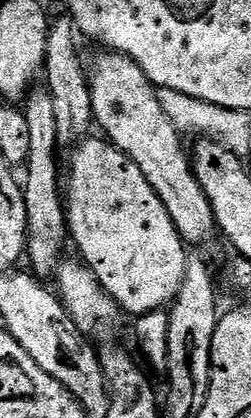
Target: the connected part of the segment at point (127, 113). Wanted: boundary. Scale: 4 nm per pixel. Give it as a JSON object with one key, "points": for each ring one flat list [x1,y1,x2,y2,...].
{"points":[[105,51,102,54,102,57,94,63,93,71,91,67,91,76,89,77,89,91,96,128,98,130,101,128,106,133,102,134,107,138,109,144,121,153,126,153,135,163,135,167,139,167,139,171,143,171,143,179,147,179,147,183,151,183,155,195,159,195,163,207,167,207,167,215,171,215,182,241,192,243,192,241,211,240,213,233,215,237,218,232,217,220,213,218,211,211,211,203,193,175,187,149,181,146,182,134,174,121,165,114,158,90,149,84,147,75,143,75,141,68,124,53]]}

